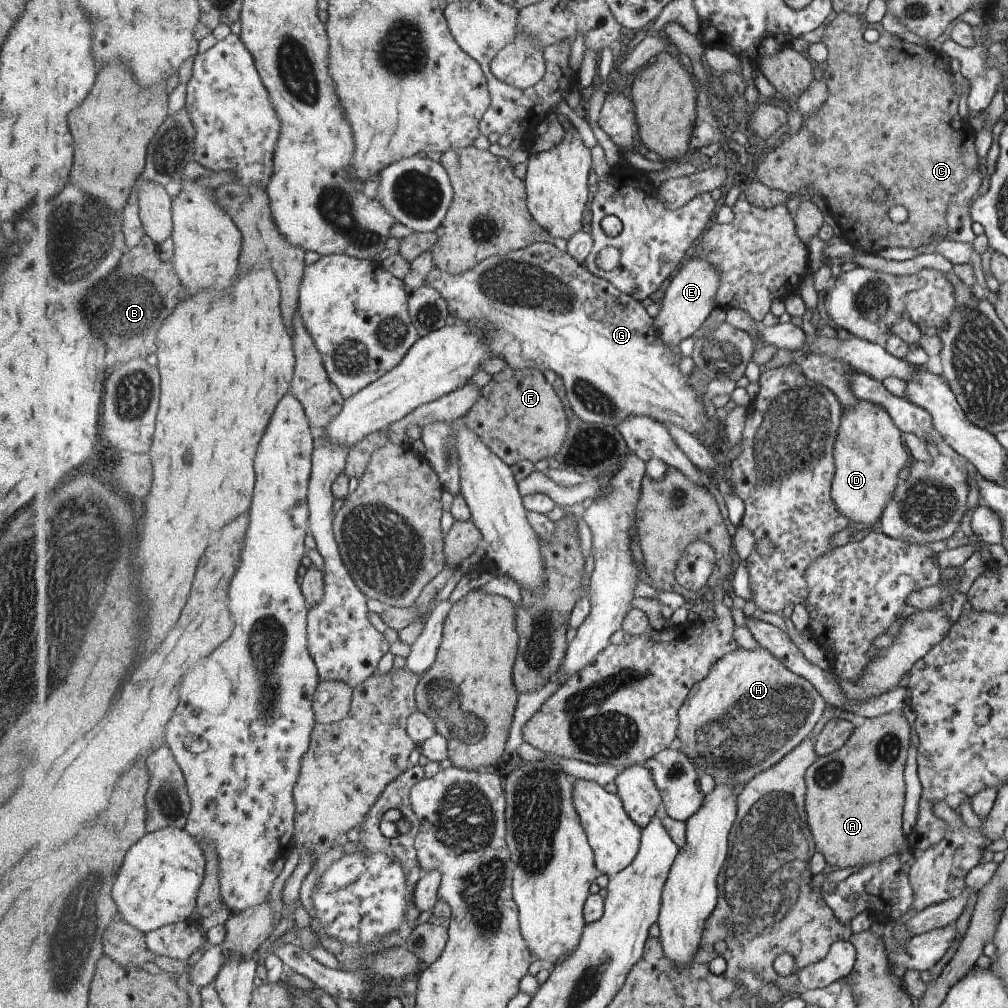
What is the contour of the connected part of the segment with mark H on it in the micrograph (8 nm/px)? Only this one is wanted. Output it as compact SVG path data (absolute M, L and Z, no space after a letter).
M759 646L755 650L747 650L740 647L717 661L709 670L708 677L693 686L680 708L678 744L681 751L715 780L716 785L746 786L758 774L781 762L813 732L825 712L825 706L829 704L813 682L789 670L767 648Z

